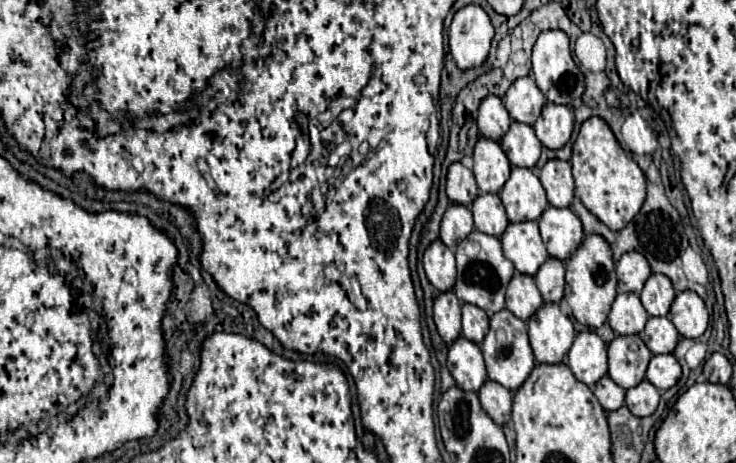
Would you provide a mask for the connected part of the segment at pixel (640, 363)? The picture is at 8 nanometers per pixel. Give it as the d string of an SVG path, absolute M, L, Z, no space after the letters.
M616 336L608 344L608 376L628 390L644 380L650 356L640 336Z

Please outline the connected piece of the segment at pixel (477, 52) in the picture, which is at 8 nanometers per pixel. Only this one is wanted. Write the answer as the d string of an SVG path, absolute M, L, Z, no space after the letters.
M468 4L454 14L448 30L450 52L460 70L468 70L484 64L490 52L490 42L494 38L494 28L488 14L476 6Z

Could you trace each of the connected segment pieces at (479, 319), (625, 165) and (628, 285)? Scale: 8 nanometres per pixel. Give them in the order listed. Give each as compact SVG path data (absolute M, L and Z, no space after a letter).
M462 304L462 336L470 338L472 342L482 342L488 330L488 314L474 306L474 304Z
M592 116L582 124L572 146L570 164L576 182L576 196L592 214L606 222L610 230L620 230L626 222L630 222L630 218L634 218L634 214L638 214L642 202L646 200L644 174L640 166L622 150L614 132L602 118Z
M626 252L618 264L616 264L616 274L618 274L618 290L620 292L640 292L646 278L652 274L648 260L640 252Z

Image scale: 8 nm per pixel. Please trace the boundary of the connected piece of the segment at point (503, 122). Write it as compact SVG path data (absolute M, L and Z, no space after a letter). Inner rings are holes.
M492 94L492 96L486 96L480 102L476 122L478 122L478 128L480 128L482 136L500 140L502 134L506 134L506 130L508 130L508 126L510 126L512 120L510 120L508 110L502 104L502 98L498 98L498 96Z

